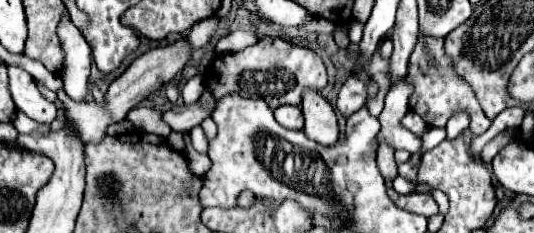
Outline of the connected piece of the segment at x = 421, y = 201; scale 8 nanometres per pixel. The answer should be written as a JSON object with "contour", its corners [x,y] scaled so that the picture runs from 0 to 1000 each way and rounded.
{"contour":[[[768,828],[768,837],[745,837],[745,854],[738,854],[738,871],[760,906],[805,931],[813,914],[820,914],[820,880],[809,854],[805,828]]]}

